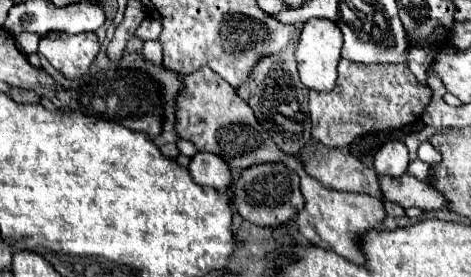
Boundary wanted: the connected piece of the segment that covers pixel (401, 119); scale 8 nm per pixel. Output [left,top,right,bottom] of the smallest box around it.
[309,59,433,149]

